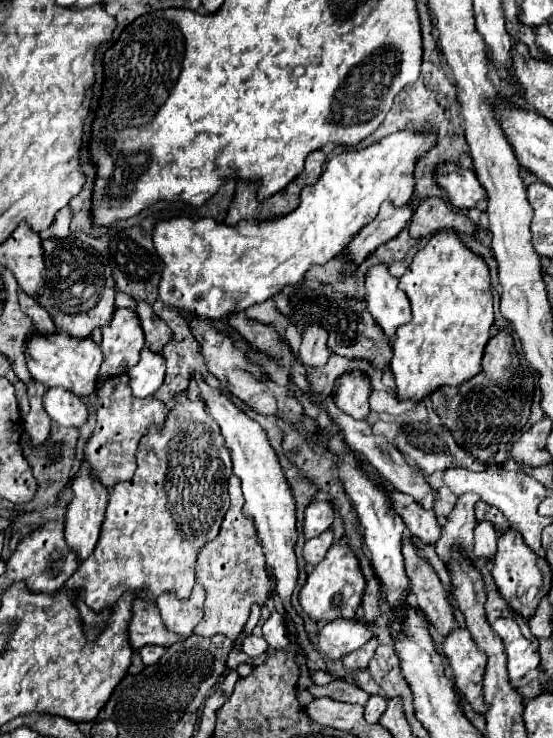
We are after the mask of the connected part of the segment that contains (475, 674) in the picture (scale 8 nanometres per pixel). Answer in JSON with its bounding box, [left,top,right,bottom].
[443,628,487,714]

